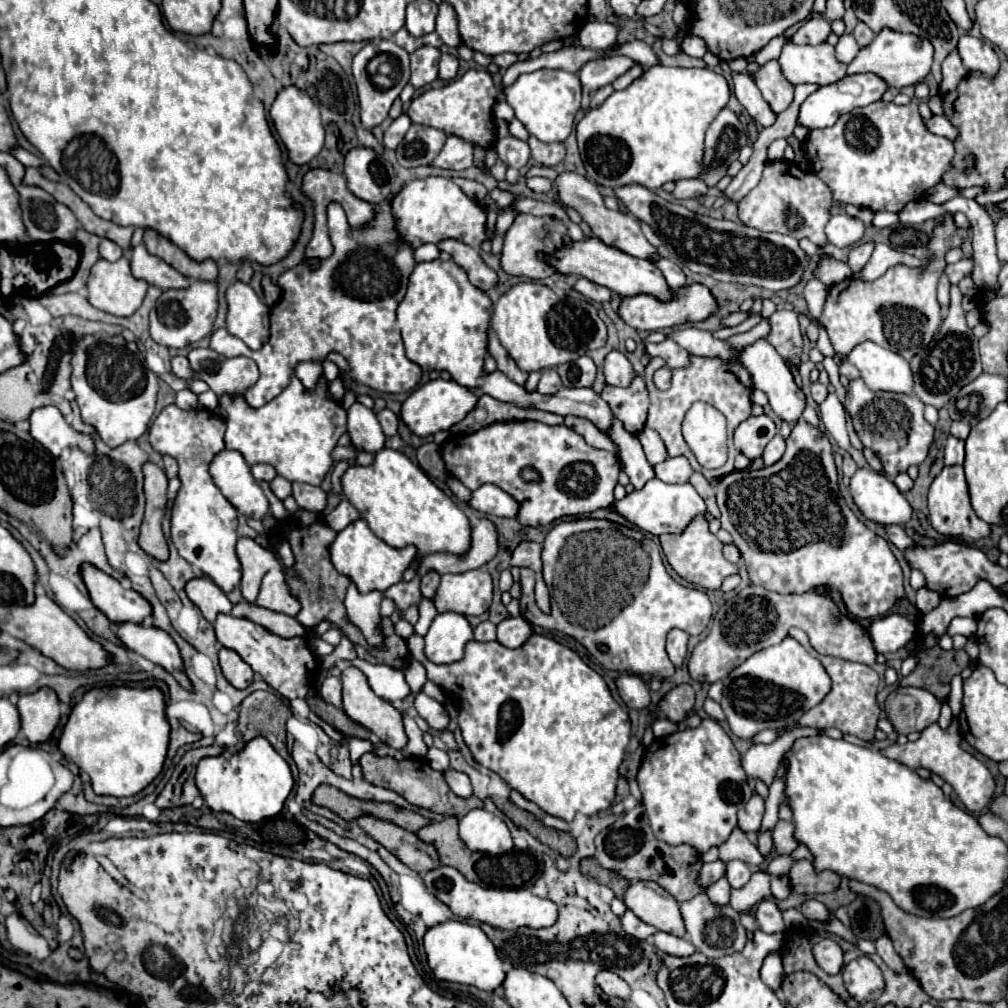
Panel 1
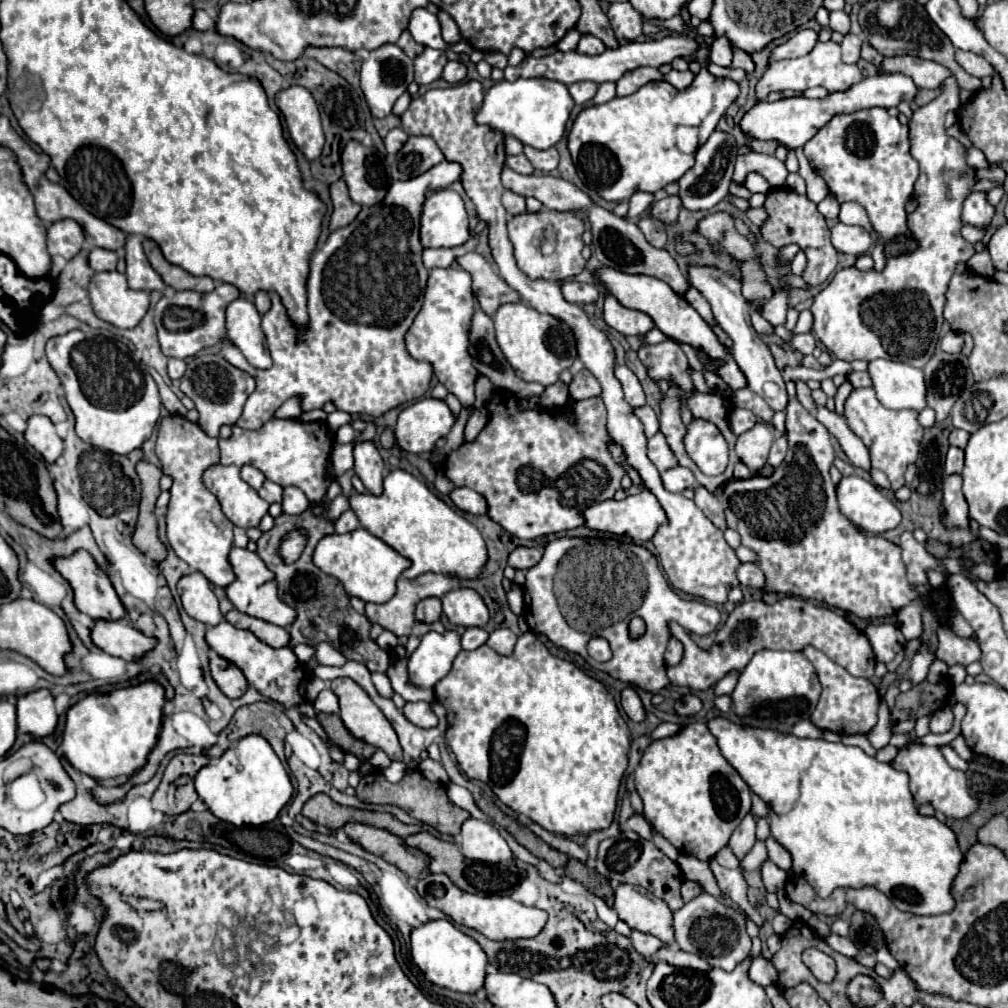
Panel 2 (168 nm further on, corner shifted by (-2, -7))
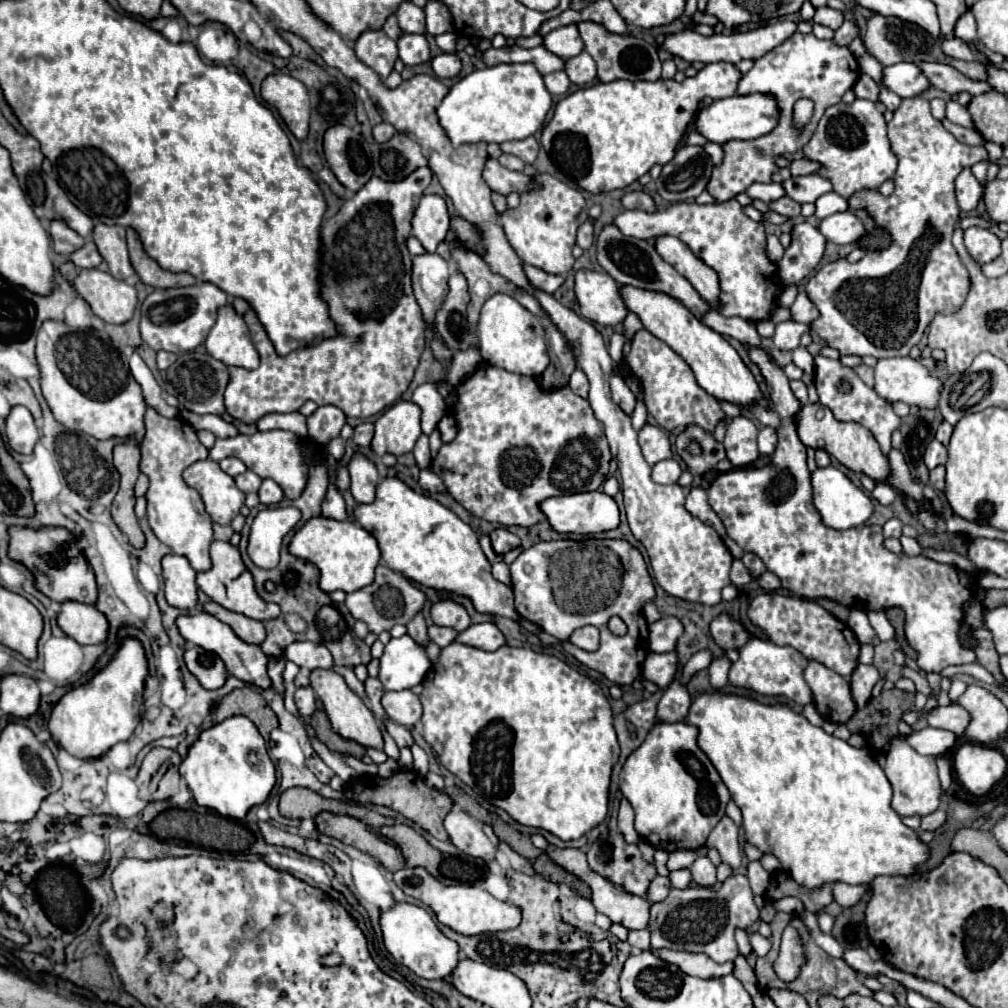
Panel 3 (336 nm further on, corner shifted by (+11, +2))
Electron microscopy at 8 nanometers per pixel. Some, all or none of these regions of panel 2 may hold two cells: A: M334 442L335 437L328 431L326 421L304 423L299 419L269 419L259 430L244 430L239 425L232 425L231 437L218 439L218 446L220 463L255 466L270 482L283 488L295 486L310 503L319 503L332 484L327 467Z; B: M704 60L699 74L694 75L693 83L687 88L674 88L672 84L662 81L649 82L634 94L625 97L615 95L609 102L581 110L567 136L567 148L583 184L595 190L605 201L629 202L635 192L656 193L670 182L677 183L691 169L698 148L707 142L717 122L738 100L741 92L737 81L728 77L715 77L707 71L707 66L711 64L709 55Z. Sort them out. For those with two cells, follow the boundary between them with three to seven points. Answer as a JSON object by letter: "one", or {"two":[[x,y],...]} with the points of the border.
{"A":"one","B":"one"}

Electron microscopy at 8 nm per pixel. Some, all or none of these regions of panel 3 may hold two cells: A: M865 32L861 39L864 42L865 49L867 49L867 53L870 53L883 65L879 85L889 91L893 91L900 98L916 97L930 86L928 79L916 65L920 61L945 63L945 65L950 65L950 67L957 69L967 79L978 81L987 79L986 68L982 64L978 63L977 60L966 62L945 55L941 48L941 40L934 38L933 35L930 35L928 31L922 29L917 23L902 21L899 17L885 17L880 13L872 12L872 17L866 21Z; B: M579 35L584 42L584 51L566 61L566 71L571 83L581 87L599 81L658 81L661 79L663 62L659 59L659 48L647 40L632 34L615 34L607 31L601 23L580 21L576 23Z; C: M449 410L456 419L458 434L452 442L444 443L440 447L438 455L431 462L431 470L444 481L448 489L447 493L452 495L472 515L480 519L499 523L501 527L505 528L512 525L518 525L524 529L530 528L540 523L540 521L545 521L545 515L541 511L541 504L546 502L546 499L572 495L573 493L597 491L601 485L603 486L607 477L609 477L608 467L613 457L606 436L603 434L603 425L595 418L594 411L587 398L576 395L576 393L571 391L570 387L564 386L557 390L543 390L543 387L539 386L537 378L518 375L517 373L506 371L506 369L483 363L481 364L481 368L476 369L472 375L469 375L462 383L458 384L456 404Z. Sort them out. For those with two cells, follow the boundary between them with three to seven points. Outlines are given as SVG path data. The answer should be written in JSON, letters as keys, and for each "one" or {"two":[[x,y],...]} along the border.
{"A":{"two":[[915,64],[909,61],[900,61],[883,66]]},"B":{"two":[[584,50],[595,62],[596,78],[598,80]]},"C":"one"}

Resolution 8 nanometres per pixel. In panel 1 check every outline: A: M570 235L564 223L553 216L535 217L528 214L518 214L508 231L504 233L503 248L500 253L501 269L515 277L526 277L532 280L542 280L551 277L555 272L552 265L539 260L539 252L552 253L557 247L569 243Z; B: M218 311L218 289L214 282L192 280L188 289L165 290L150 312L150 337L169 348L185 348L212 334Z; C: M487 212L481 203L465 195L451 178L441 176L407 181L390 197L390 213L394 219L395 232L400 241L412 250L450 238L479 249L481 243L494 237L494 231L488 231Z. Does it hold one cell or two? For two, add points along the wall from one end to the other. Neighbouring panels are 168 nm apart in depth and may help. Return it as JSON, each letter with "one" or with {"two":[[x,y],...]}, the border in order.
{"A":"one","B":"one","C":"one"}

